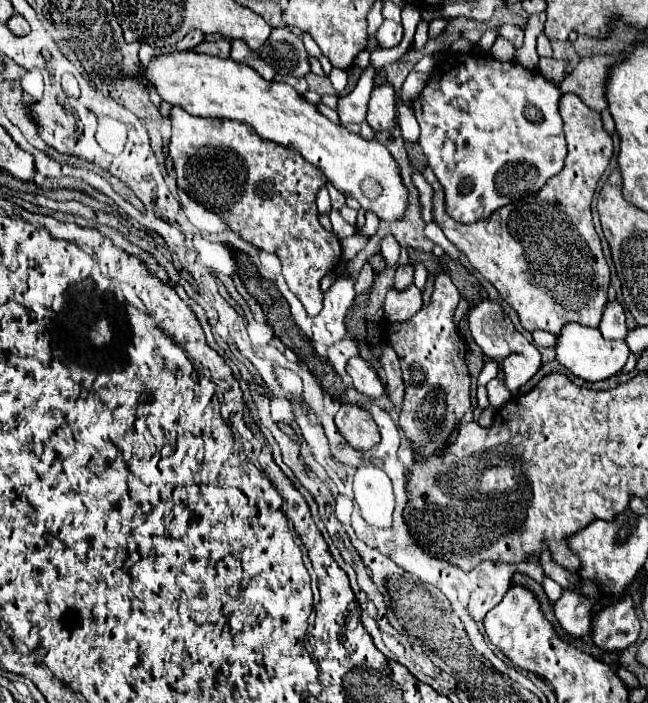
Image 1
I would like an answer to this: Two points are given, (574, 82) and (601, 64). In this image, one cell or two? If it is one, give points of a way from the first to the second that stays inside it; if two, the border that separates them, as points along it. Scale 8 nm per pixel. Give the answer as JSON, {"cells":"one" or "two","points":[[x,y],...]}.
{"cells":"one","points":[[586,68]]}

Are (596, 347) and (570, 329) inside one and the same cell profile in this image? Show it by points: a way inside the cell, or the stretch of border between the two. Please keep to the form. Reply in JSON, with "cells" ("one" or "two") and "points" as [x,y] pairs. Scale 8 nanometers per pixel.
{"cells":"one","points":[[584,339]]}

